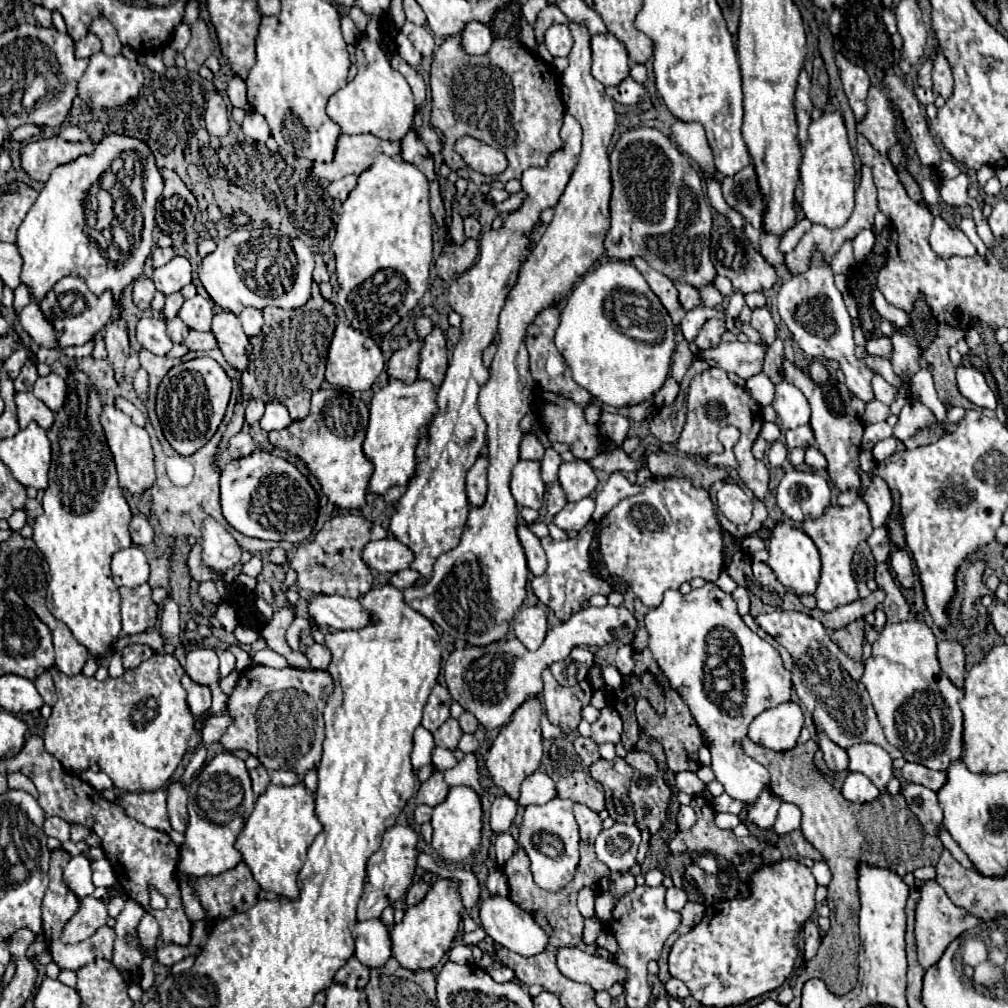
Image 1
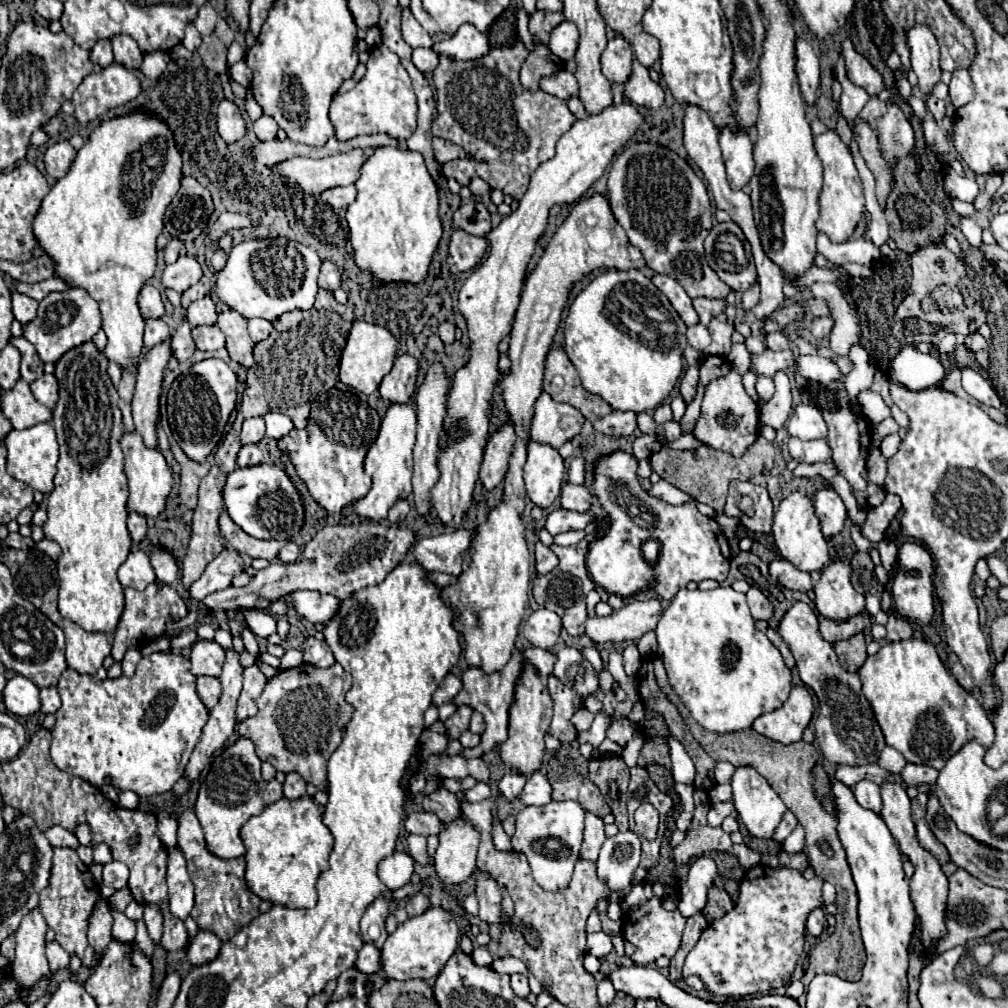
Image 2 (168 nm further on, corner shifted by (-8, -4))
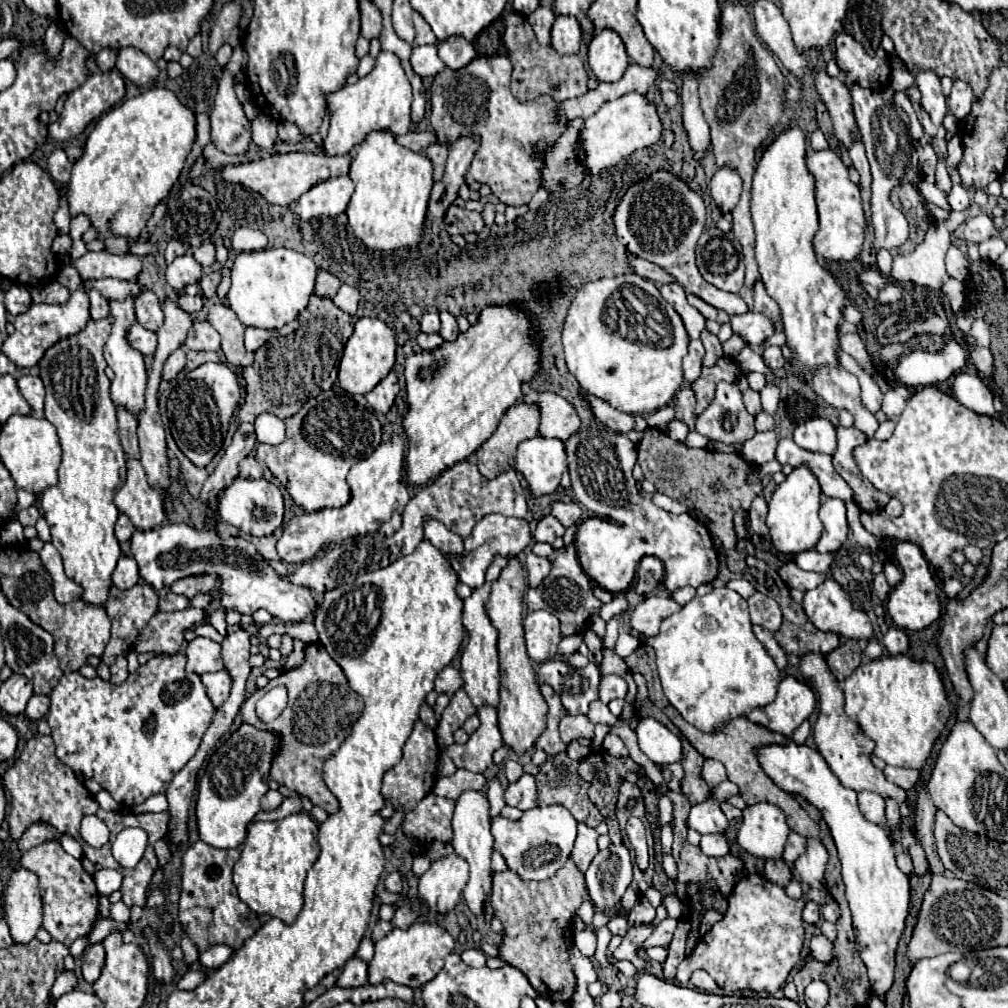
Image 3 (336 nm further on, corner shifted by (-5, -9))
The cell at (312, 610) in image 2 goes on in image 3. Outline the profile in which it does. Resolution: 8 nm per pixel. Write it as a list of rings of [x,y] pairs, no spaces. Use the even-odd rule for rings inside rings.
[[[169,523],[151,531],[135,531],[129,539],[129,553],[137,561],[141,579],[157,591],[171,587],[179,579],[207,573],[221,579],[219,605],[225,611],[251,615],[263,607],[285,623],[297,623],[317,609],[317,601],[307,587],[293,585],[289,579],[281,577],[261,557],[255,545],[239,535],[223,539],[213,529],[195,529],[193,525],[185,523]]]

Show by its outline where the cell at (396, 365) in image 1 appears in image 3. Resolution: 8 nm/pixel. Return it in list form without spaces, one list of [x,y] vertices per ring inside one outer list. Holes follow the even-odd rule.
[[[391,371],[373,391],[369,391],[365,395],[369,407],[375,413],[387,413],[395,401],[399,393],[399,383],[397,383],[397,375]]]

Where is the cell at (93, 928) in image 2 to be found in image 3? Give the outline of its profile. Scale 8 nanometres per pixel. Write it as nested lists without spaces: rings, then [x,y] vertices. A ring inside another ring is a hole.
[[[95,943],[83,955],[83,967],[81,969],[83,969],[85,981],[95,983],[99,979],[99,975],[101,975],[103,965],[105,965],[105,949],[103,949],[101,943]]]

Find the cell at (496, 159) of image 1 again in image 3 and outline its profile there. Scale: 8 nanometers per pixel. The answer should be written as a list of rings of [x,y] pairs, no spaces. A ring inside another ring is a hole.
[[[431,145],[425,155],[433,161],[433,167],[435,167],[435,173],[433,173],[433,179],[439,181],[443,177],[443,171],[445,171],[445,161],[447,161],[447,153],[449,149],[445,145]]]

